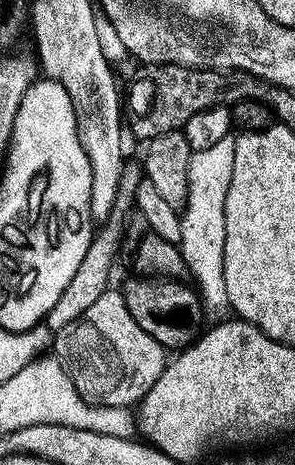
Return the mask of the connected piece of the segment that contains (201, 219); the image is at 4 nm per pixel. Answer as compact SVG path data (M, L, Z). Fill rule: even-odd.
M230 137L220 139L220 143L207 149L199 149L191 156L186 176L186 199L180 216L180 239L177 244L182 250L182 258L189 276L198 280L200 293L222 293L224 283L224 207L226 189L230 185L232 163L234 162L234 142Z

